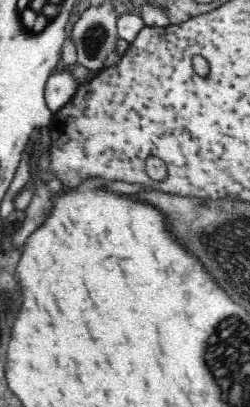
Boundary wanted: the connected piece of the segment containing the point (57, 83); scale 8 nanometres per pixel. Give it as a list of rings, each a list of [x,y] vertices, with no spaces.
[[[69,69],[51,73],[44,90],[47,108],[55,115],[75,96],[80,86],[79,80]]]

